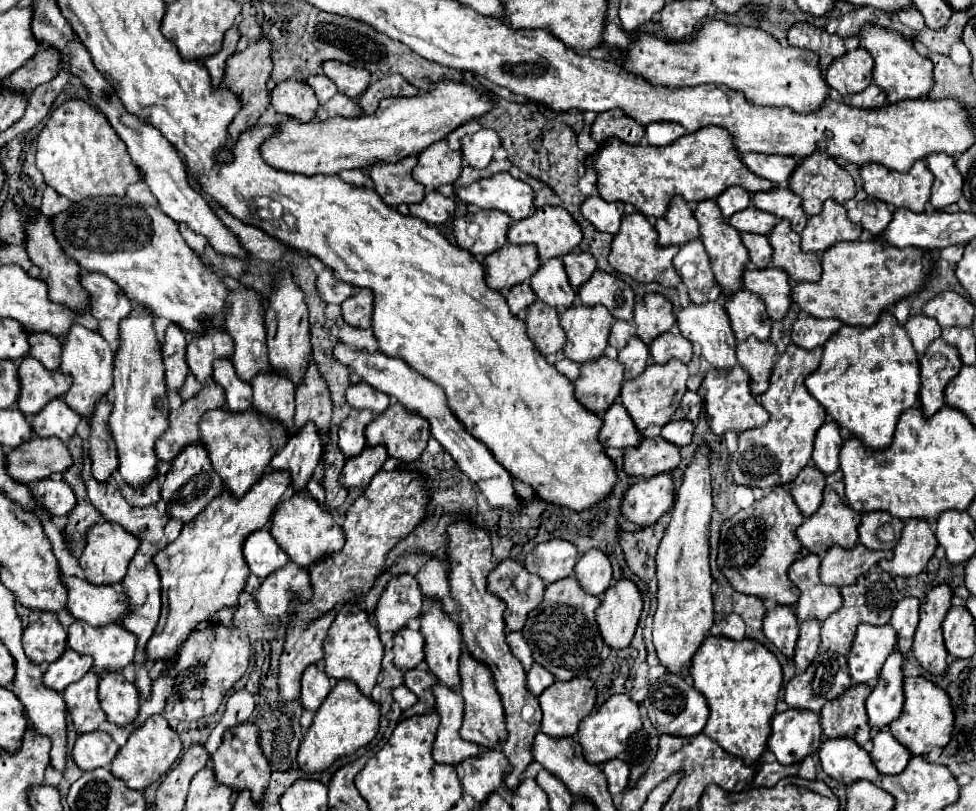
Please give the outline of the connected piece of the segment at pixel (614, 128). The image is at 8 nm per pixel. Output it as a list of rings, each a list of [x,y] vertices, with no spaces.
[[[612,109],[596,115],[590,135],[596,143],[604,143],[606,139],[616,137],[628,145],[638,145],[640,139],[644,137],[644,127],[626,117],[620,109]]]

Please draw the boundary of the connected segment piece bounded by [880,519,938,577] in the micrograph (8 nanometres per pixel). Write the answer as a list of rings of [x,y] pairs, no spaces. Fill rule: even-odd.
[[[912,519],[906,521],[900,541],[894,549],[892,561],[880,561],[880,567],[892,575],[914,577],[926,569],[926,563],[934,555],[938,541],[928,521]]]

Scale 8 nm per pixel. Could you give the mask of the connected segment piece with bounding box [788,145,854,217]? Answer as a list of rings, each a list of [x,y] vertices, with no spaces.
[[[818,145],[818,149],[804,157],[796,169],[792,171],[792,177],[788,181],[788,187],[802,197],[802,207],[804,211],[812,217],[812,215],[818,215],[822,211],[822,203],[826,199],[834,199],[838,203],[844,203],[848,199],[854,197],[854,181],[850,177],[850,173],[846,169],[842,169],[840,165],[836,165],[836,161],[832,157],[828,157],[828,153],[824,151],[824,145]]]

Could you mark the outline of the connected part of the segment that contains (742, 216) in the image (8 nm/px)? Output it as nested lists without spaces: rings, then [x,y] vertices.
[[[748,207],[740,213],[734,213],[730,217],[730,225],[738,231],[750,231],[750,233],[760,233],[768,235],[770,229],[776,225],[776,217],[766,211],[758,211],[756,207]]]

